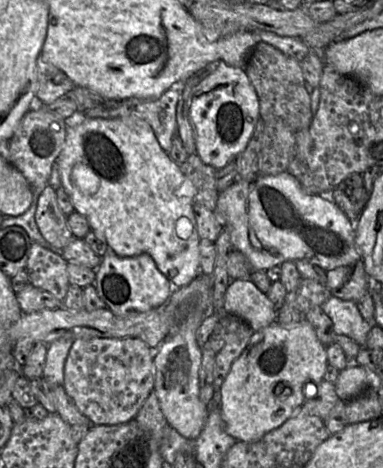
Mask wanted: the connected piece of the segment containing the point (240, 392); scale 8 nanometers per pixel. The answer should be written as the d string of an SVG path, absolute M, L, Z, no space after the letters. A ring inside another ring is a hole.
M302 319L297 324L290 325L282 325L278 322L274 322L269 326L256 331L247 347L243 350L241 355L233 362L231 369L221 386L221 401L220 401L220 409L222 419L225 425L226 432L232 436L236 441L240 442L255 442L261 439L266 433L272 431L273 429L281 426L288 418L298 413L301 410L301 406L306 400L305 397L305 386L308 383L313 383L317 385L323 380L323 376L325 374L327 367L327 347L322 344L315 333L312 325L305 319Z

